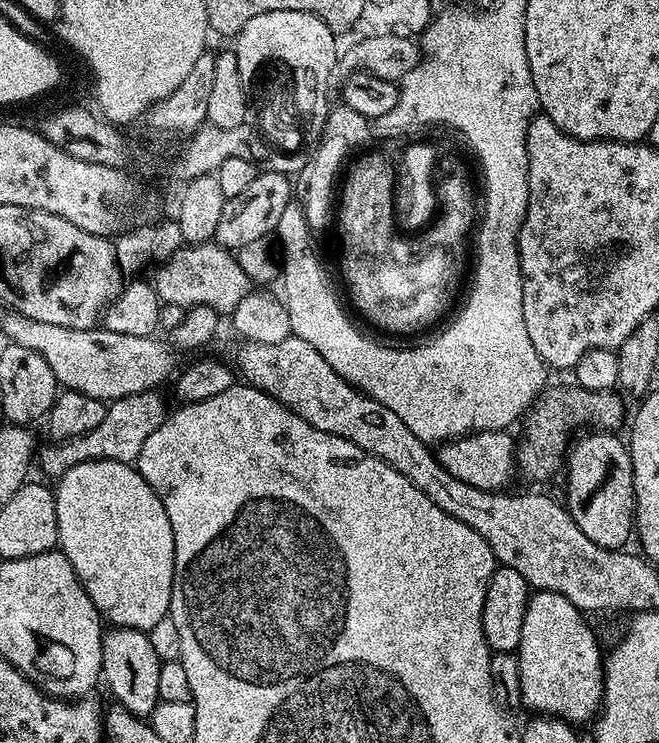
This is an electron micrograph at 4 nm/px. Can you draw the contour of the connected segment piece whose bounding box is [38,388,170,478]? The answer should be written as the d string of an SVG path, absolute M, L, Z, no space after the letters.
M151 388L111 401L106 418L102 418L102 423L94 426L94 430L78 438L49 443L49 448L41 447L38 452L39 467L41 464L52 478L59 478L66 470L87 460L113 460L132 464L138 454L142 454L142 442L146 442L146 438L150 438L150 434L154 434L154 430L162 426L165 416L169 415L168 400L162 393Z

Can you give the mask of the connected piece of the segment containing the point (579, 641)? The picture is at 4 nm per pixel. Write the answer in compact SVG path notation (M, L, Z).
M533 591L528 597L528 605L526 606L526 618L522 621L522 642L518 649L520 658L520 677L522 678L522 698L524 699L523 707L529 708L532 714L542 716L555 716L557 720L567 720L573 726L580 726L583 720L591 721L593 717L601 711L602 701L604 698L604 666L605 657L600 657L600 644L596 641L596 632L587 624L585 613L574 606L574 602L570 602L562 594L554 594L553 592Z

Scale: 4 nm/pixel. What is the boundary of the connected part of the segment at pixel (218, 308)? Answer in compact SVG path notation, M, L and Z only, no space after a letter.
M215 242L185 244L169 260L159 265L154 287L161 301L184 309L194 306L210 306L215 312L231 314L253 291L254 285L246 276L246 270L238 266L235 255Z

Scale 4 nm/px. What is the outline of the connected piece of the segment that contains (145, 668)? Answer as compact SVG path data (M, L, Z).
M109 627L102 638L102 666L100 675L103 683L108 683L112 700L128 711L129 717L151 717L161 698L158 694L158 670L162 661L154 654L150 638L146 632L136 628Z

